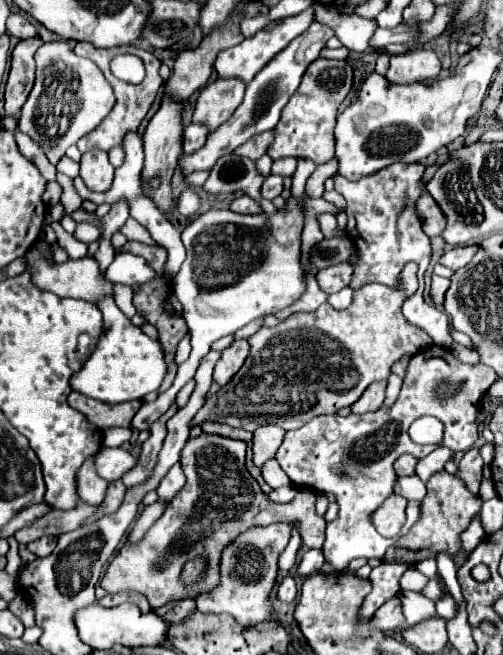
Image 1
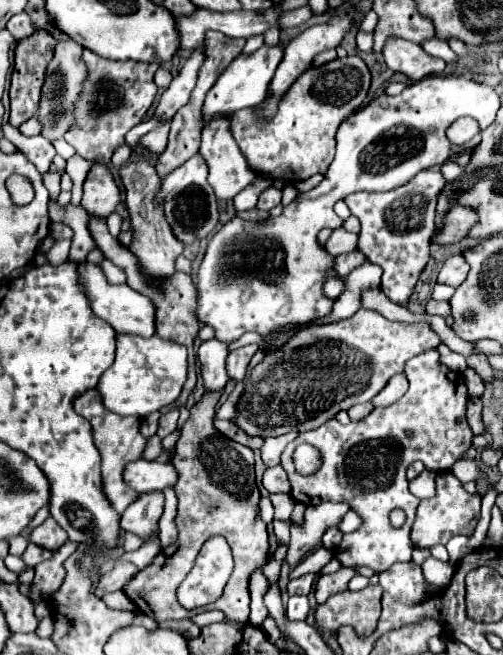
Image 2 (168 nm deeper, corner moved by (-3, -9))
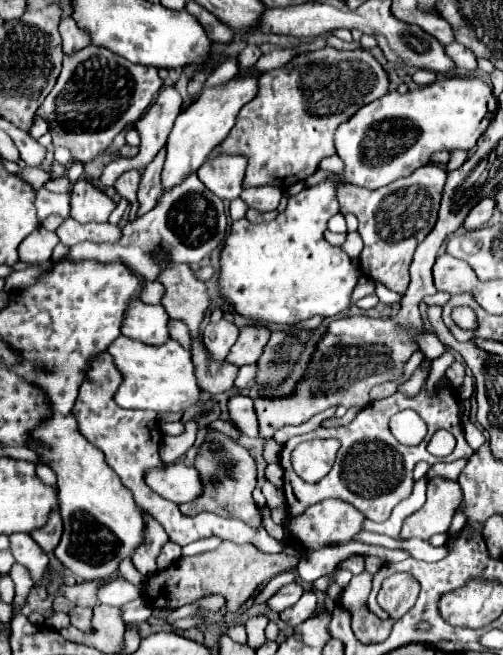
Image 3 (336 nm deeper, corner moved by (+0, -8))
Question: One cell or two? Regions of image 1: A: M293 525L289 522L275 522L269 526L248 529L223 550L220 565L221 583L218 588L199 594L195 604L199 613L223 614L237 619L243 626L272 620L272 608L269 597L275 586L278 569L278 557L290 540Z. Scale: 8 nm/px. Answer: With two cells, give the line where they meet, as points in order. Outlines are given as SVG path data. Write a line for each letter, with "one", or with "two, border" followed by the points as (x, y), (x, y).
A: one

